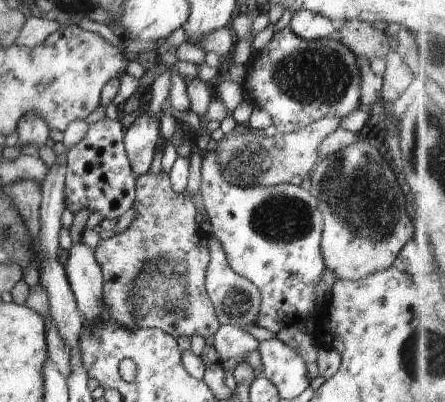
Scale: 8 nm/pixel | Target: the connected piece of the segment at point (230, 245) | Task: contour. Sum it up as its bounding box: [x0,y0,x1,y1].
[197,150,326,335]

